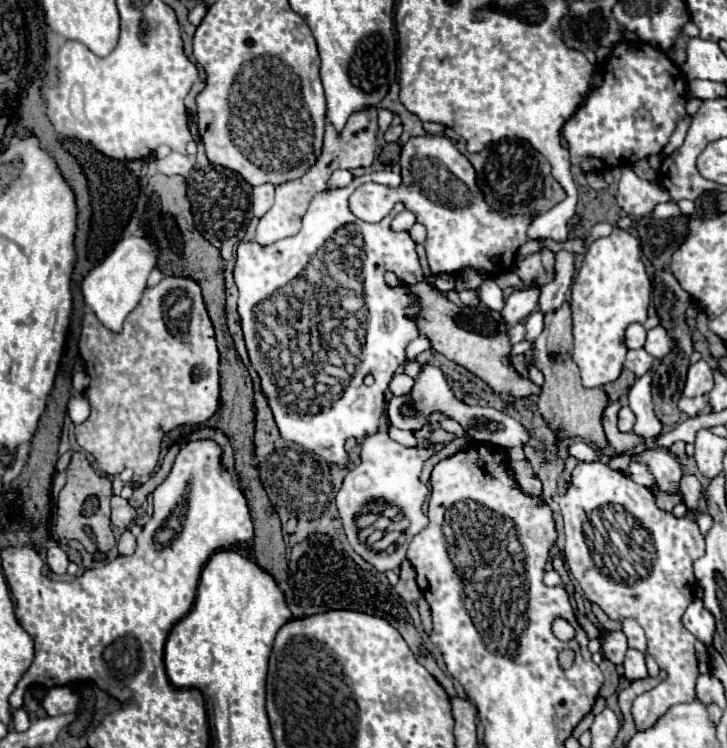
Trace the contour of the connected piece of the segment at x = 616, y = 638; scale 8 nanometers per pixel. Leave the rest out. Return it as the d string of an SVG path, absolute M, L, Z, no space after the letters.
M612 631L604 637L602 653L612 663L622 663L624 655L626 655L626 649L628 649L628 641L626 641L626 635L622 631Z

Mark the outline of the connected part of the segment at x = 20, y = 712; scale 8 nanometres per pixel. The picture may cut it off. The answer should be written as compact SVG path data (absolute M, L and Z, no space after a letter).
M12 709L12 723L16 727L16 731L26 731L30 727L28 715L24 709Z

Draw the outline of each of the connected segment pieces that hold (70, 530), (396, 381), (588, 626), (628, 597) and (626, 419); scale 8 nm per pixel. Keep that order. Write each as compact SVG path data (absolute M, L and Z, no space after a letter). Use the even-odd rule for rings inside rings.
M76 451L72 455L66 475L68 475L66 485L58 497L58 521L56 521L58 537L80 541L88 553L96 553L96 551L106 553L116 545L110 527L110 497L112 497L110 479L106 475L96 473L96 469L90 465L90 461L82 451ZM88 529L94 533L96 539L88 539Z
M404 373L394 375L394 379L392 379L392 383L390 383L390 391L392 391L394 395L406 395L406 393L410 393L412 387L414 387L414 379L408 377L408 375L404 375Z
M576 614L576 618L580 626L586 631L589 639L598 638L600 635L605 634L606 630L599 630L591 621L589 621L585 616Z
M578 463L572 471L572 483L566 495L558 497L558 503L564 515L566 565L572 577L580 583L586 599L598 605L610 619L616 619L616 621L628 619L628 617L636 619L646 631L648 653L668 673L668 679L664 683L642 693L632 707L636 729L638 731L650 729L656 723L656 719L668 711L668 707L676 703L692 701L696 697L694 693L696 677L700 673L708 673L710 669L706 645L698 641L680 621L682 613L694 599L692 591L694 591L696 579L692 573L692 565L704 553L704 535L700 533L696 521L688 517L678 519L672 513L662 511L656 505L656 497L648 487L634 483L628 475L624 475L622 471L614 471L604 463Z
M624 405L624 407L620 409L620 413L618 413L618 429L628 433L628 431L632 431L632 427L634 427L634 421L636 421L636 417L634 417L632 409L630 409L628 405Z

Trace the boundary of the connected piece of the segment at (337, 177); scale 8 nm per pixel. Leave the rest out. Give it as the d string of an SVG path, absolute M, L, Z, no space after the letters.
M338 169L338 171L330 177L328 187L346 187L346 185L352 183L352 179L354 179L354 175L352 175L348 169Z

